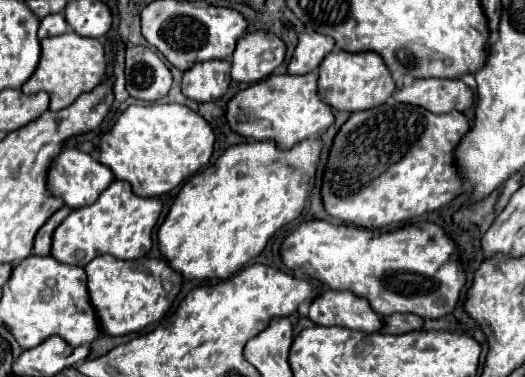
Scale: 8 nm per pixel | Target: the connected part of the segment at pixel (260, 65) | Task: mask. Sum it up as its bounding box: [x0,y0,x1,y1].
[232,33,286,83]

